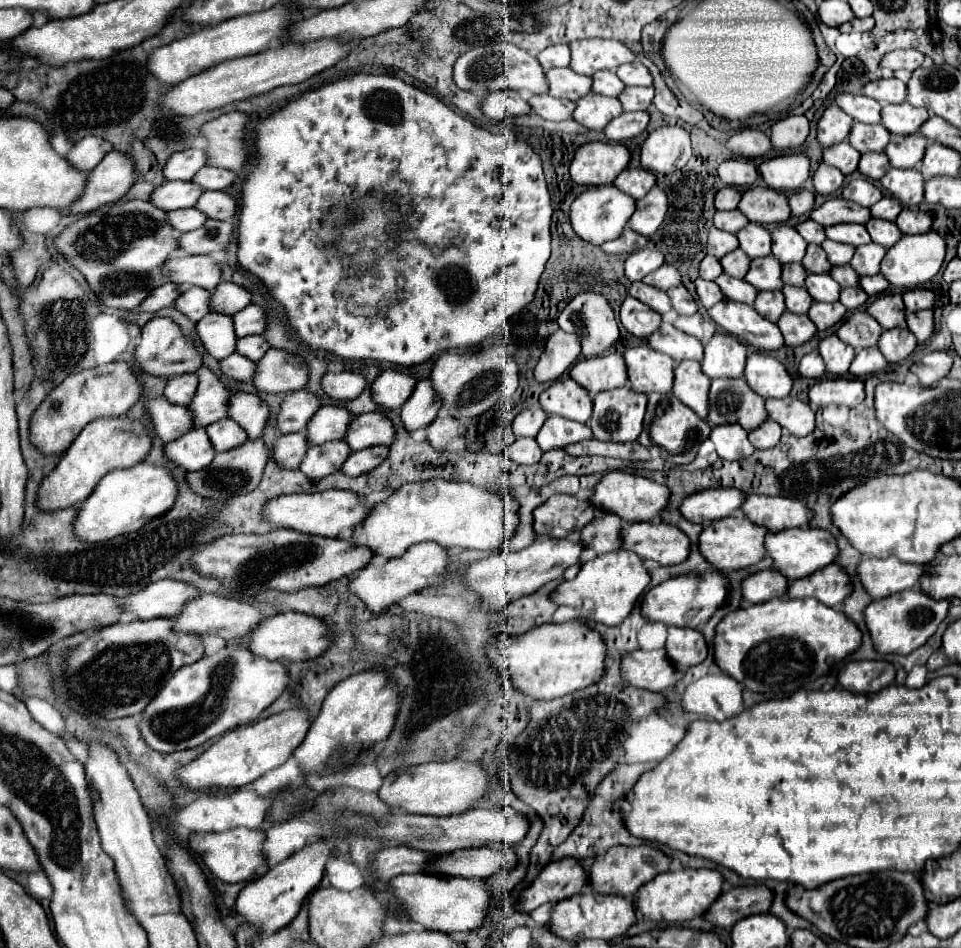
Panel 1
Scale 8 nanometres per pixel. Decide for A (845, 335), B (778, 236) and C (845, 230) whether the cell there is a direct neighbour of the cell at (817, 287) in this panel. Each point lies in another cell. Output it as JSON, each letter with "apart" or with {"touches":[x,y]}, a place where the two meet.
{"A":"apart","B":"apart","C":"apart"}

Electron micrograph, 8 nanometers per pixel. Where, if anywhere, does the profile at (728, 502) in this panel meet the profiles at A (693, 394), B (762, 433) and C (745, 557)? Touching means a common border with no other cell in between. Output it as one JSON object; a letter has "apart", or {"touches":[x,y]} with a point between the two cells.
{"A":"apart","B":"apart","C":{"touches":[722,518]}}

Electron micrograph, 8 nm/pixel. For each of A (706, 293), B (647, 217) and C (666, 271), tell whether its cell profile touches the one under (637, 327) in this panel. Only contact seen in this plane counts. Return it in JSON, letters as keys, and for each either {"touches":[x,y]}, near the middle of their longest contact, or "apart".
{"A":"apart","B":"apart","C":"apart"}

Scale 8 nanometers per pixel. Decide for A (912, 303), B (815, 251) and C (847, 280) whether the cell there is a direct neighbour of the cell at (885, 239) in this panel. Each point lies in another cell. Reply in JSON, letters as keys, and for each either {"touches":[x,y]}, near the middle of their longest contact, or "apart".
{"A":"apart","B":"apart","C":"apart"}

